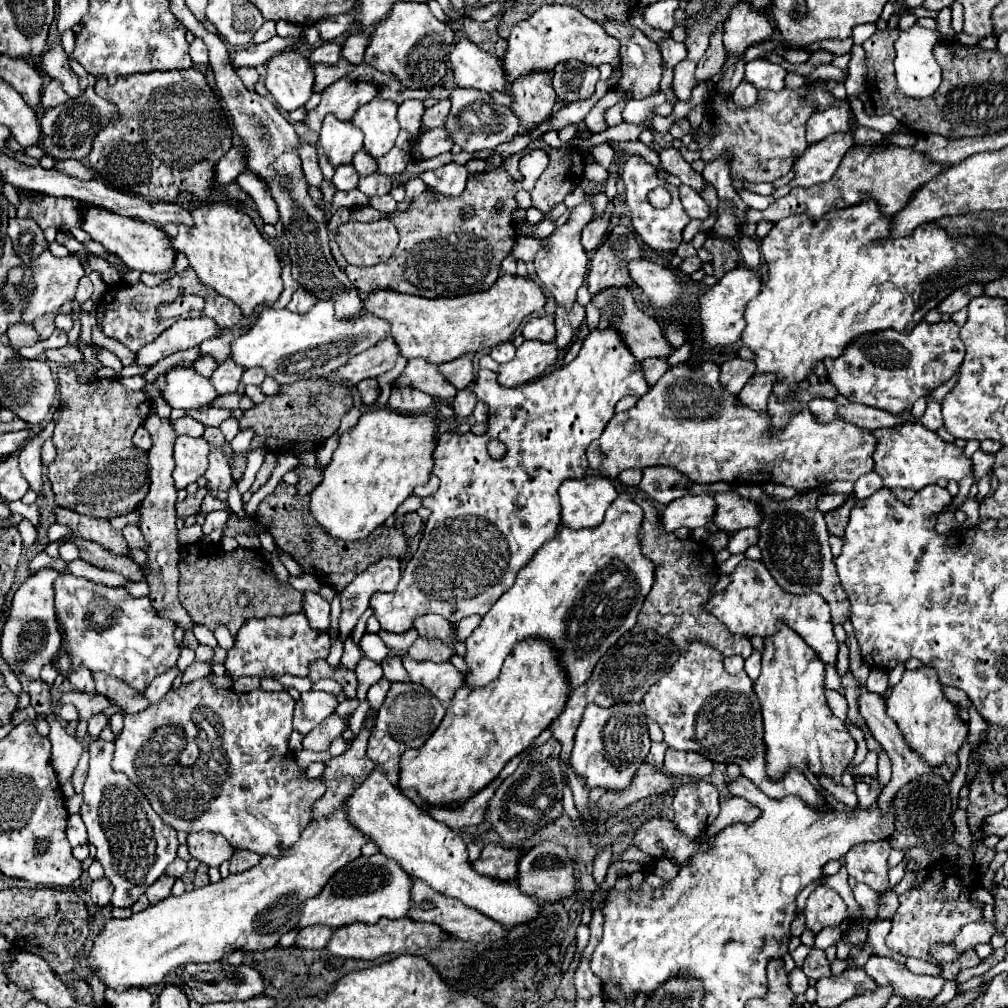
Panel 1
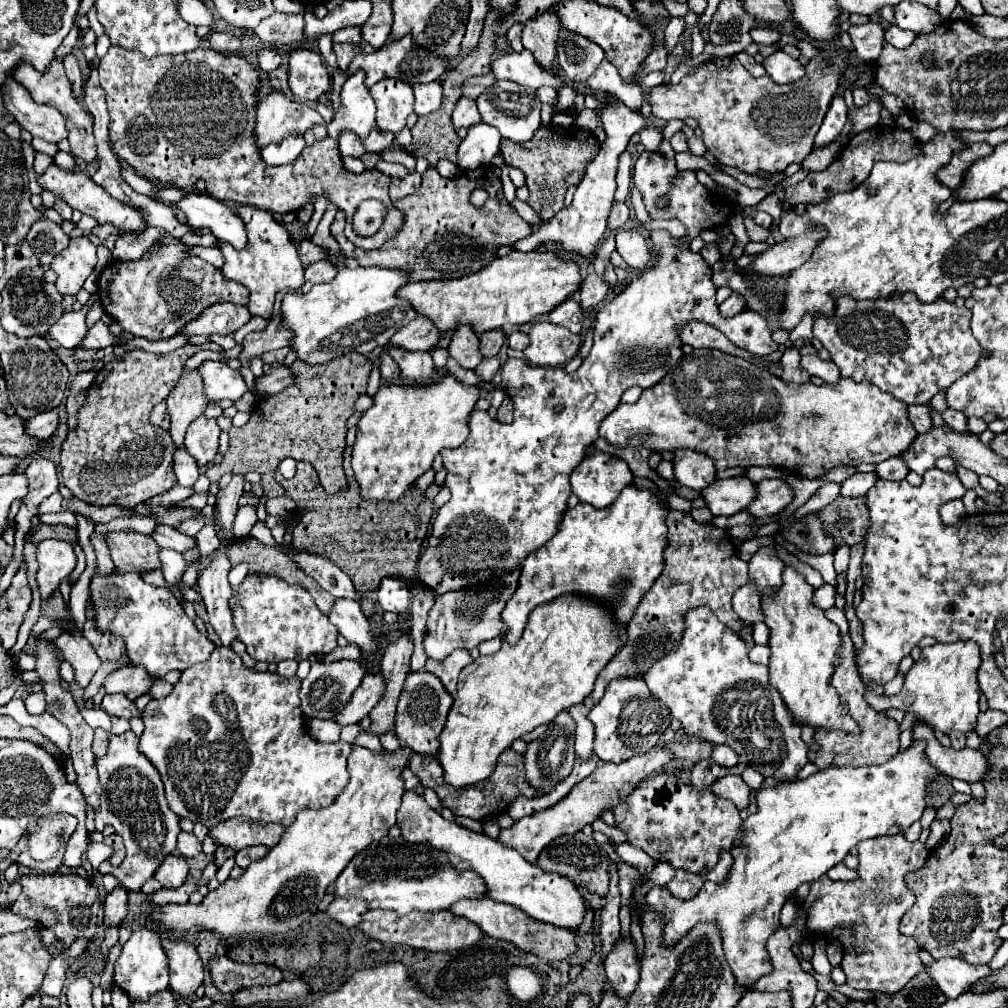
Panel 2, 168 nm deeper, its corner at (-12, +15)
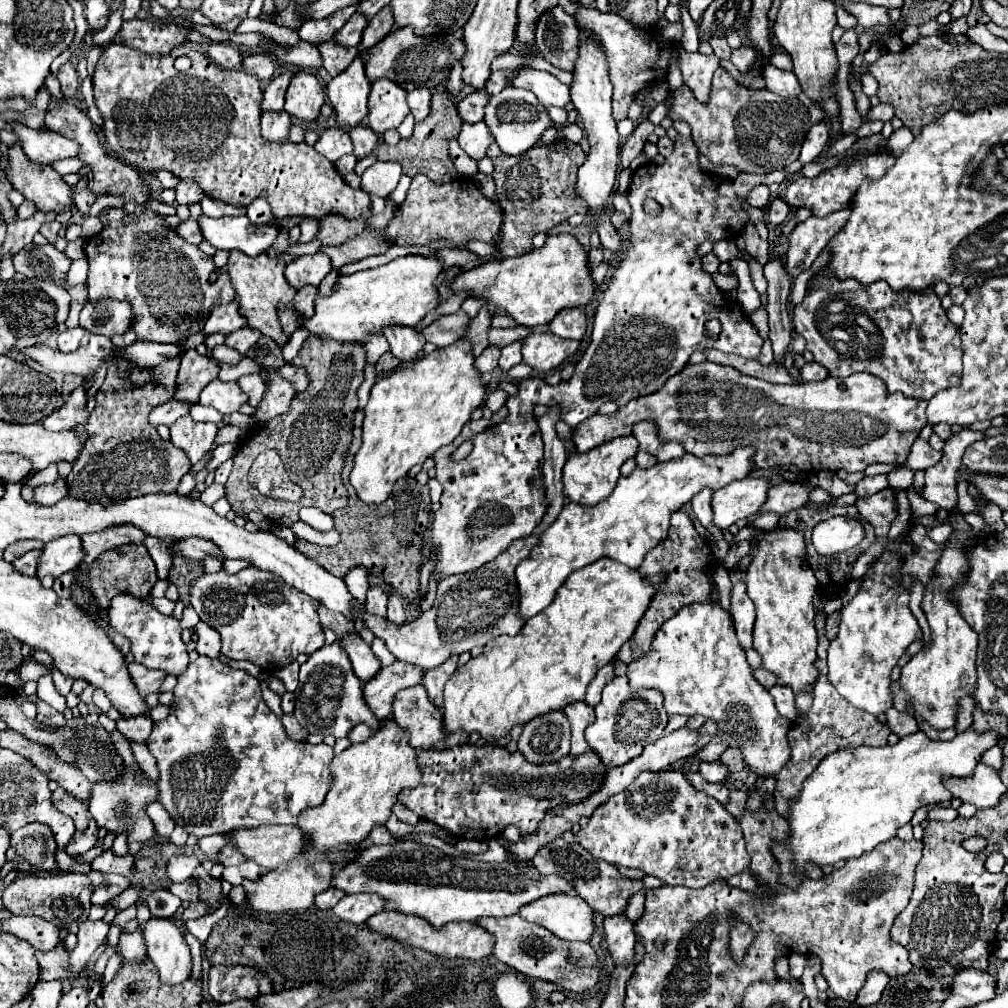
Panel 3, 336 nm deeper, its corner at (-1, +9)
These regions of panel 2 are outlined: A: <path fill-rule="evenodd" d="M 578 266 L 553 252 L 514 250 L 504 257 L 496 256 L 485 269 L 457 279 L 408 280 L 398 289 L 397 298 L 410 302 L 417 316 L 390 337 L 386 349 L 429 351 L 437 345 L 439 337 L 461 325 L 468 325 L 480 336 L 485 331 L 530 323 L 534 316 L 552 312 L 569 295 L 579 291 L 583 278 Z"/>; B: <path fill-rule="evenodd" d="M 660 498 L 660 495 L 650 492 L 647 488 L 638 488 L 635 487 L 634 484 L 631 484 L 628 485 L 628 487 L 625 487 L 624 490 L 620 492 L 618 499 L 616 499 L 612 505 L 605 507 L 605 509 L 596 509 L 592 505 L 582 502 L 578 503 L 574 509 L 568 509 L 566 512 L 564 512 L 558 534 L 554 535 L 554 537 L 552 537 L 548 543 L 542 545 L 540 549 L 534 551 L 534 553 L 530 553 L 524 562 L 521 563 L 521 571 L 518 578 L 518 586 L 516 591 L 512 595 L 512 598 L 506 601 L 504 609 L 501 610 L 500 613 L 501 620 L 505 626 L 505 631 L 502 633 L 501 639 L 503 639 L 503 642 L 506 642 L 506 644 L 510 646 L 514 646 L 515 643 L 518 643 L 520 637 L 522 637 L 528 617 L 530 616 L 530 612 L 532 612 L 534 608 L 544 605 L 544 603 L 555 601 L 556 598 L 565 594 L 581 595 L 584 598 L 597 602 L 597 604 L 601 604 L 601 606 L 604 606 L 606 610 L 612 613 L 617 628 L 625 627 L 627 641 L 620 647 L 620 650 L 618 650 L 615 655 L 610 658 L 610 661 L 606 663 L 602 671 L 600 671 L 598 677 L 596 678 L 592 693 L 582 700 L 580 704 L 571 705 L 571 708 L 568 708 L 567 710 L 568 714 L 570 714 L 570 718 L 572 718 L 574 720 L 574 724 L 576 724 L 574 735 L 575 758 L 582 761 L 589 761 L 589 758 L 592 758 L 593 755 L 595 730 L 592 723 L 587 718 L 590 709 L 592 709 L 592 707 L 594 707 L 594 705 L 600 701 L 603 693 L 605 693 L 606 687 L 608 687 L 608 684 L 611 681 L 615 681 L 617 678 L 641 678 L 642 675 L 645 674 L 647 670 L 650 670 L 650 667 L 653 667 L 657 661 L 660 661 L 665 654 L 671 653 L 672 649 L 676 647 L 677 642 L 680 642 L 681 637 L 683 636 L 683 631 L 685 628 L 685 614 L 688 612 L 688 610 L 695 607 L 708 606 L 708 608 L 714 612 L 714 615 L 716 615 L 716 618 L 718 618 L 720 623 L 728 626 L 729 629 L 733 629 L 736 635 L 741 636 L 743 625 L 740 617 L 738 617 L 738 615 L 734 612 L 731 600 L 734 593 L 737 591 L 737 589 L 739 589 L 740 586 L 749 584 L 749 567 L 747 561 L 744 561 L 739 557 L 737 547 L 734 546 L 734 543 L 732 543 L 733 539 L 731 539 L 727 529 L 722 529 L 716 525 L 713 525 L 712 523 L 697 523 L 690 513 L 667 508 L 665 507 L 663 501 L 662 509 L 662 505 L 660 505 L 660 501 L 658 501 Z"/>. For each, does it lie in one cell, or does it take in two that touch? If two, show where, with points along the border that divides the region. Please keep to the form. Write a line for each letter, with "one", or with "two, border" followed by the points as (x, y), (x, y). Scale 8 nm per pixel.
A: two, border (417, 316), (425, 316), (441, 335)
B: two, border (666, 507), (663, 569), (641, 597), (626, 626)

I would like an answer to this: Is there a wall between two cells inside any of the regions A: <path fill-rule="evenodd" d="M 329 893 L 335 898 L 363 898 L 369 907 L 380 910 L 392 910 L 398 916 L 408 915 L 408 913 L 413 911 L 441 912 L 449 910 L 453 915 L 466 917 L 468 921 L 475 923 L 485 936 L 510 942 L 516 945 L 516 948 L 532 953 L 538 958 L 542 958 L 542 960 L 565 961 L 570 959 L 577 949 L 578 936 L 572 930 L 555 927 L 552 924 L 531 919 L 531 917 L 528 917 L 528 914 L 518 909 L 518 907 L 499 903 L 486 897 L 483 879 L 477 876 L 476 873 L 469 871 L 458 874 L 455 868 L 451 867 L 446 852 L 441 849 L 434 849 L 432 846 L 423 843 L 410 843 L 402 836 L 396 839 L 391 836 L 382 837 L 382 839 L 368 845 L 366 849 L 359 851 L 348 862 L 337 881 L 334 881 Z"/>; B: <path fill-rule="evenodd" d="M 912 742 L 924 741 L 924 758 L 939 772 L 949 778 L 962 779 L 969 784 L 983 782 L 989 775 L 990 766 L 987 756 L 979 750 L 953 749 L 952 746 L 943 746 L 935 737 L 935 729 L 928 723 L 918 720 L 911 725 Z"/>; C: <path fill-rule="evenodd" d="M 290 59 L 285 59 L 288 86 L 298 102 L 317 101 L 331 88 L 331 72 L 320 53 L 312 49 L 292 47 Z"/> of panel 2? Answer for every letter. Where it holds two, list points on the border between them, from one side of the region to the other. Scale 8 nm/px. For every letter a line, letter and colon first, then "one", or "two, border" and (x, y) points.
A: two, border (485, 896), (476, 898), (462, 897), (449, 909)
B: one
C: one

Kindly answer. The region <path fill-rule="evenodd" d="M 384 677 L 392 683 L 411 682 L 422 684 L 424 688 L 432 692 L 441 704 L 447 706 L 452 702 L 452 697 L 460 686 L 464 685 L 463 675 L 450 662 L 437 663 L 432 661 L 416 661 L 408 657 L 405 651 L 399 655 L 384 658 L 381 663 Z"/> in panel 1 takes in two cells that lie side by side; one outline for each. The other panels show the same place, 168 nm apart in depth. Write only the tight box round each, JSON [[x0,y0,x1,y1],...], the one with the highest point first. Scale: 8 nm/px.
[[399,651,464,706],[381,655,409,683]]

